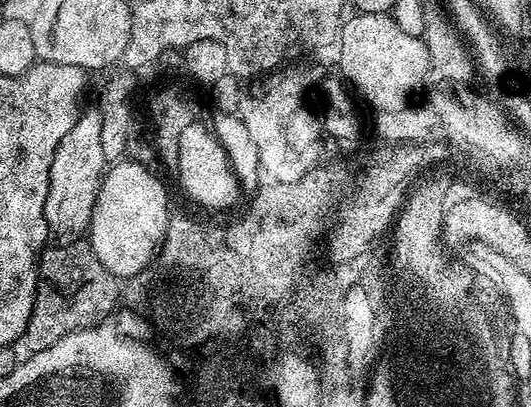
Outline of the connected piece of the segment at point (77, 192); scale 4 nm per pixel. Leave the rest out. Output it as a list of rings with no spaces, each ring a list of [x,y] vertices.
[[[97,107],[82,110],[74,127],[58,143],[50,166],[49,192],[45,199],[45,219],[52,236],[61,241],[82,238],[91,226],[92,210],[107,169],[101,146],[101,115]]]

